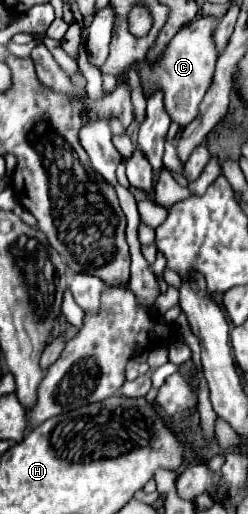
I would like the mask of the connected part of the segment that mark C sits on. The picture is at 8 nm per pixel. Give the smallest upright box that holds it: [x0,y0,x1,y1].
[141,16,217,126]

